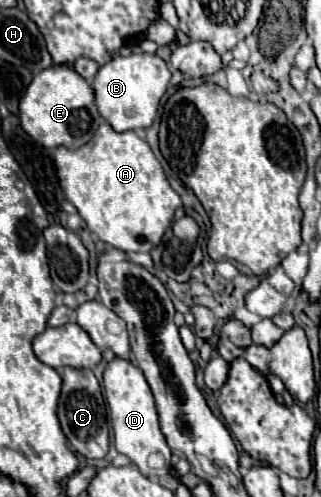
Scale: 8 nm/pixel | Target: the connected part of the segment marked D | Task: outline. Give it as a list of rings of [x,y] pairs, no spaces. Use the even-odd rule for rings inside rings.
[[[115,356],[103,372],[104,395],[111,412],[111,424],[115,434],[117,452],[131,458],[147,478],[161,478],[171,470],[171,450],[159,428],[159,418],[153,402],[151,388],[141,372],[127,358]]]

